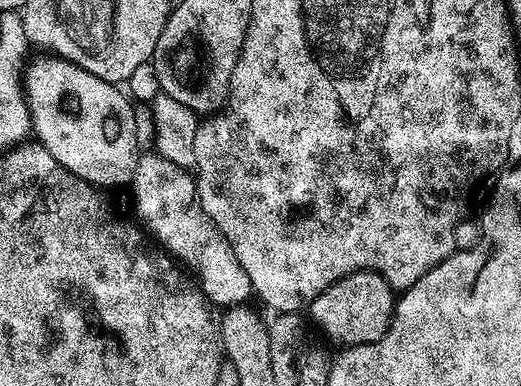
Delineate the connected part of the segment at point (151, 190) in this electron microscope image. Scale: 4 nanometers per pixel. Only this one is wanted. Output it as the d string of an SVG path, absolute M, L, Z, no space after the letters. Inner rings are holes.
M155 150L149 152L148 156L147 153L140 155L129 185L129 191L135 195L138 223L152 237L155 235L154 239L188 273L193 274L214 305L223 310L232 305L246 305L253 296L249 274L241 270L241 262L237 262L237 254L233 254L233 246L229 246L225 234L221 234L221 230L213 226L209 214L205 214L199 201L199 191L195 188L195 176Z

